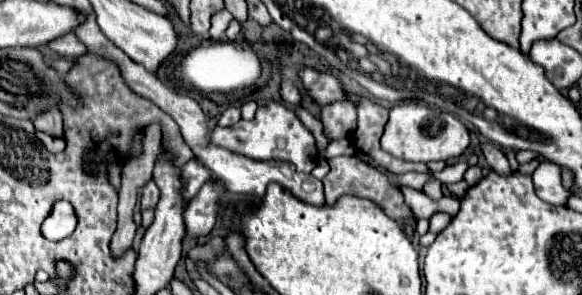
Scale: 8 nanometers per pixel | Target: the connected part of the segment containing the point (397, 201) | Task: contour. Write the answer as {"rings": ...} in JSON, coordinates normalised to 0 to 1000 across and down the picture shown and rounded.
{"rings":[[[574,532],[574,539],[567,539],[564,553],[567,553],[567,586],[557,600],[560,688],[574,688],[584,661],[601,654],[601,661],[632,668],[632,675],[660,695],[660,715],[667,715],[667,736],[674,736],[674,742],[680,742],[680,749],[711,742],[711,722],[708,722],[708,708],[698,695],[687,634],[674,627],[656,586],[649,586],[646,573],[639,573],[636,559],[629,559],[629,553],[619,546],[615,532]]]}

